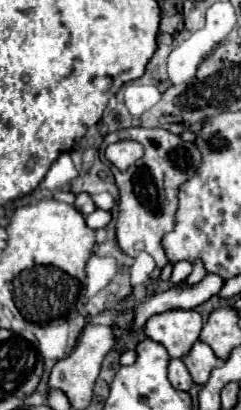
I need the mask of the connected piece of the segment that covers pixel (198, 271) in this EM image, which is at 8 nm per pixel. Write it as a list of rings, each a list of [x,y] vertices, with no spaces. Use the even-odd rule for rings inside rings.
[[[197,258],[195,262],[193,262],[193,272],[187,276],[187,284],[189,286],[195,286],[195,284],[199,284],[203,278],[207,276],[207,270],[205,270],[205,266],[203,266],[203,262]]]

